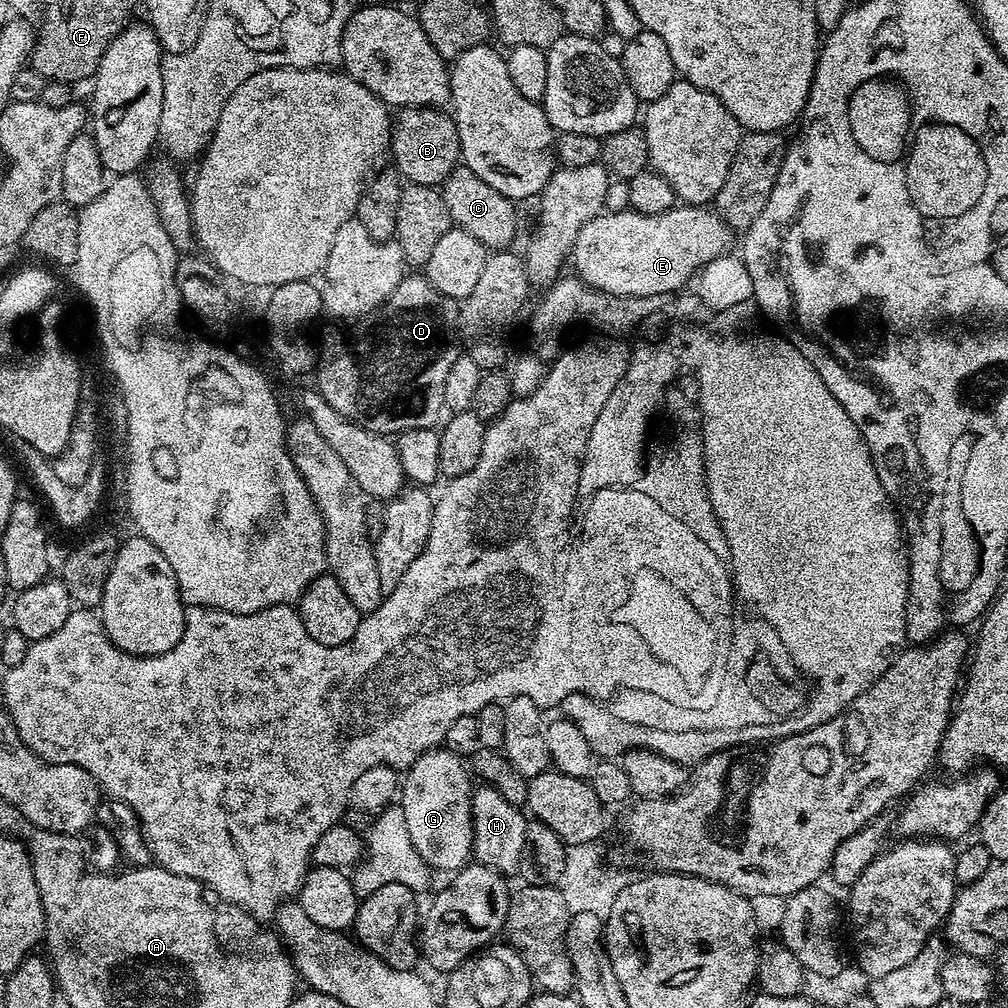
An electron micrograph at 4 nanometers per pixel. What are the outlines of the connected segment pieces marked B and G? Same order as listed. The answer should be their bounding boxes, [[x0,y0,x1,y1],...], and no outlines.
[[390,107,461,188],[402,746,474,874]]

